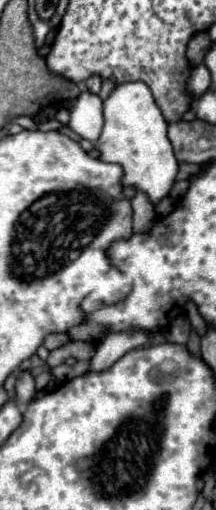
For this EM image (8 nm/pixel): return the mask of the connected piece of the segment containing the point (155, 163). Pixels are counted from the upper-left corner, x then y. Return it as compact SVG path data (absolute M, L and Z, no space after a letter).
M124 82L114 86L104 100L104 128L96 148L102 154L100 160L116 162L124 168L124 186L144 190L152 202L168 196L178 174L178 160L168 140L168 122L144 82Z

